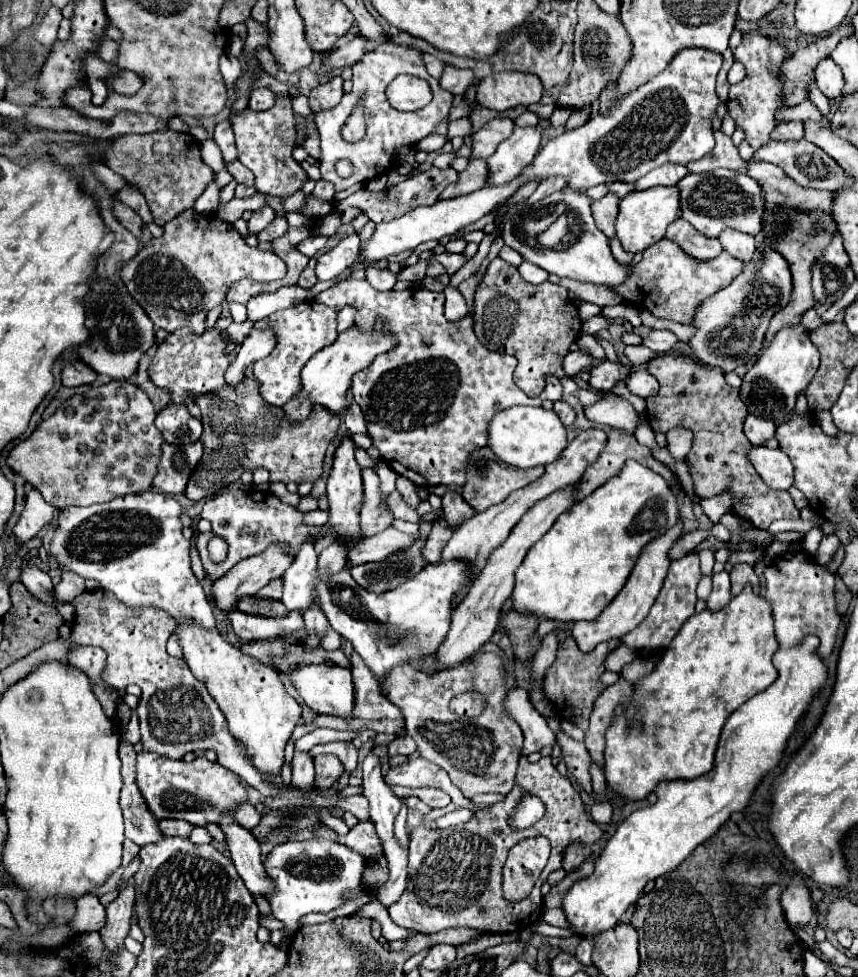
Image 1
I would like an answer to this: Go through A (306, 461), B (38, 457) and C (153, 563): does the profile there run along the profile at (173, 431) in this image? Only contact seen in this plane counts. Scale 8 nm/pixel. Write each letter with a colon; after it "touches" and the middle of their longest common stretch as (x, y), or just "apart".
A: touches (202, 429)
B: touches (158, 428)
C: apart

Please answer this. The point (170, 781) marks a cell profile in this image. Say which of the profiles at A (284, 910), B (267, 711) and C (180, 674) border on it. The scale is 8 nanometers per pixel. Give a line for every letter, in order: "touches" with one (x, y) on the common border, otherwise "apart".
A: apart
B: apart
C: touches (162, 755)

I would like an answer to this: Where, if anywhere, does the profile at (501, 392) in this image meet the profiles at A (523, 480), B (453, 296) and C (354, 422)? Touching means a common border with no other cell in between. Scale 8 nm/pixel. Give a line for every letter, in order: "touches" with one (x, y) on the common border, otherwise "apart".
A: touches (467, 460)
B: touches (444, 311)
C: touches (363, 415)

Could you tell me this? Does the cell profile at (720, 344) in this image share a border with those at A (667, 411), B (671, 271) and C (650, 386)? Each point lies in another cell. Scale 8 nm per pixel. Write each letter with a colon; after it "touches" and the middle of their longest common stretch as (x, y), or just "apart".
A: touches (709, 365)
B: touches (716, 293)
C: apart

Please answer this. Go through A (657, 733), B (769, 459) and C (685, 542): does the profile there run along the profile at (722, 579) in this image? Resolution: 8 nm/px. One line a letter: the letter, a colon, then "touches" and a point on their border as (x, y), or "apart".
A: touches (722, 607)
B: apart
C: apart

